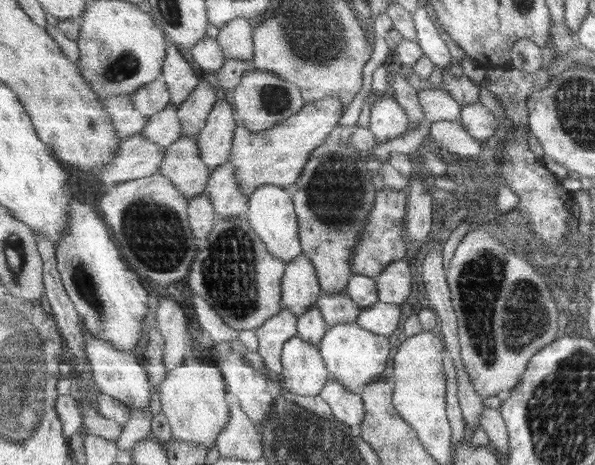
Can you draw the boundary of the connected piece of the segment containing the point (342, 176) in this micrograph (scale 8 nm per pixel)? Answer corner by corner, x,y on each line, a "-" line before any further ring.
334,136
312,152
308,164
292,190
300,225
299,233
303,254
312,260
324,292
330,294
347,292
349,278
354,275
351,258
353,258
355,246
361,238
361,232
369,224
369,217
372,215
372,209
377,201
379,190
372,184
374,172
368,170
368,164
366,164
368,158
366,153
359,151
352,143
348,141
342,143

